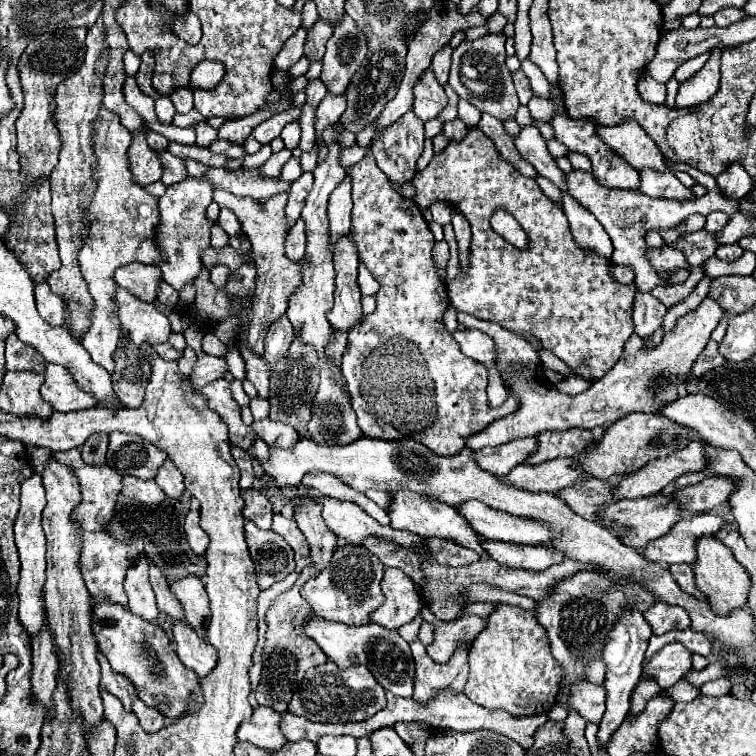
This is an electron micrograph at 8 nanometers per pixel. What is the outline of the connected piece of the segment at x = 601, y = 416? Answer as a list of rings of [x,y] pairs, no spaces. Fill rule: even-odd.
[[[705,298],[693,312],[679,318],[673,330],[665,332],[659,346],[653,348],[653,346],[649,346],[647,340],[633,334],[625,342],[621,358],[609,370],[607,376],[603,376],[601,380],[595,380],[591,384],[591,388],[585,390],[583,394],[567,396],[567,394],[559,394],[555,388],[551,388],[547,382],[543,382],[539,378],[541,362],[535,356],[537,352],[531,346],[531,342],[527,342],[523,336],[513,334],[511,330],[507,330],[495,322],[479,320],[471,314],[457,312],[457,318],[463,326],[483,330],[485,334],[489,334],[495,340],[495,344],[497,344],[497,368],[503,370],[503,366],[507,366],[509,372],[505,374],[505,378],[511,382],[511,390],[515,390],[515,396],[519,396],[519,400],[521,400],[521,406],[517,412],[513,412],[505,418],[493,420],[481,432],[471,434],[467,438],[465,446],[469,450],[479,450],[485,446],[501,446],[501,444],[517,440],[517,438],[537,436],[537,434],[547,432],[547,430],[567,430],[567,428],[591,430],[597,426],[617,422],[619,418],[623,418],[631,412],[645,412],[645,414],[661,412],[663,406],[667,406],[679,398],[677,386],[685,384],[691,378],[691,368],[693,368],[697,356],[701,354],[701,350],[707,346],[709,336],[711,336],[713,328],[719,324],[719,318],[723,314],[725,314],[725,310],[719,308],[717,302],[711,302],[711,298]],[[513,362],[515,364],[527,364],[527,370],[511,376]]]

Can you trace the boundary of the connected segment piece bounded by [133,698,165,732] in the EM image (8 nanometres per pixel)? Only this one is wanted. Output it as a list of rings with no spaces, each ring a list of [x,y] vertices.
[[[139,698],[133,702],[133,712],[135,712],[135,716],[139,718],[139,724],[141,724],[141,728],[143,728],[145,732],[157,732],[157,730],[161,730],[163,724],[165,724],[165,718],[163,718],[155,708],[145,706]]]

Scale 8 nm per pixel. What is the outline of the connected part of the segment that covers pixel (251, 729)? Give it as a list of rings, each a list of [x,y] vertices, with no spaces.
[[[255,708],[253,716],[239,728],[239,740],[269,752],[281,750],[287,742],[281,732],[281,714],[273,708]]]

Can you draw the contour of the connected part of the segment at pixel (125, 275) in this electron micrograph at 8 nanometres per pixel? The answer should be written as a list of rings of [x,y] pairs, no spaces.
[[[127,264],[115,272],[115,282],[121,288],[127,288],[135,296],[143,298],[143,302],[155,302],[159,294],[159,284],[163,282],[163,274],[157,266],[139,266]]]

